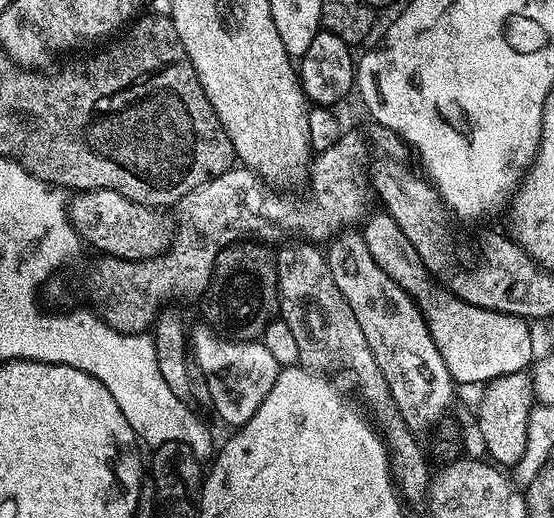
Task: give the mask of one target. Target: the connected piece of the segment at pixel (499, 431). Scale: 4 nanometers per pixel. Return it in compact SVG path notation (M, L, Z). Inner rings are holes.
M523 370L510 372L507 376L497 376L481 392L482 401L478 404L476 419L481 433L484 434L487 457L503 469L513 469L520 458L524 458L524 450L528 446L528 418L536 403L533 375Z

